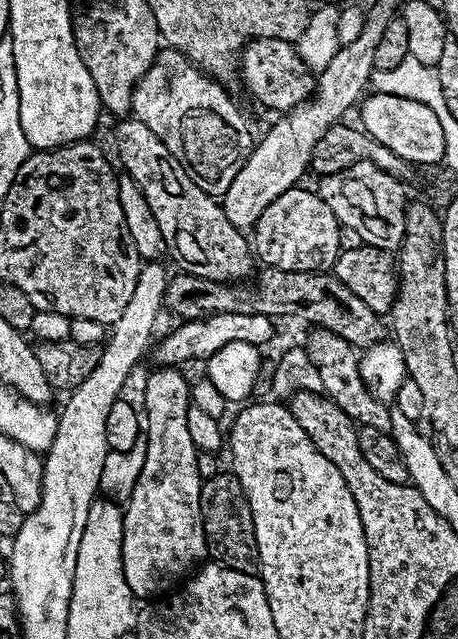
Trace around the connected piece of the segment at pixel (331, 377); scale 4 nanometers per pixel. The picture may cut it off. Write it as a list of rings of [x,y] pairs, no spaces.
[[[315,329],[305,342],[307,356],[313,361],[317,373],[321,373],[323,391],[327,398],[332,399],[358,426],[375,428],[390,434],[392,431],[392,410],[388,404],[380,403],[373,393],[361,381],[359,372],[360,352],[347,339],[341,338],[337,333],[324,329]]]

